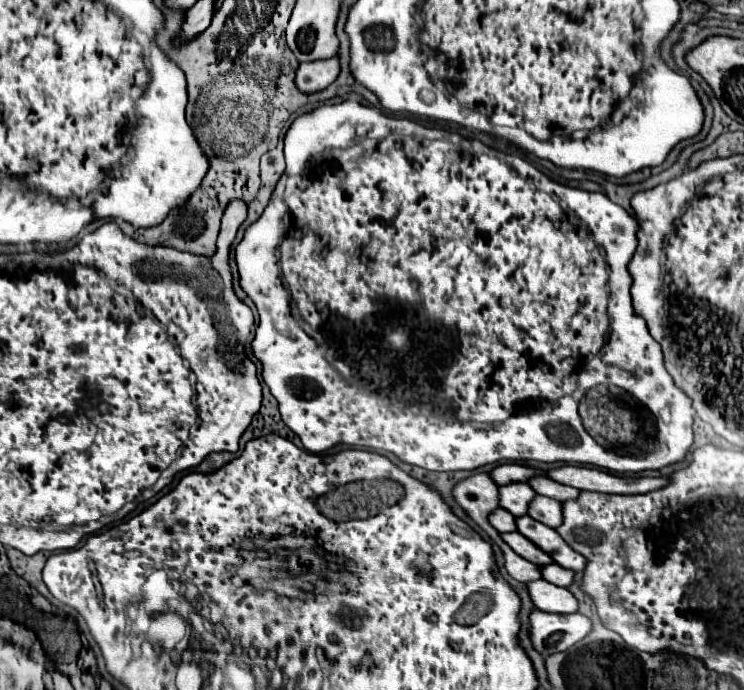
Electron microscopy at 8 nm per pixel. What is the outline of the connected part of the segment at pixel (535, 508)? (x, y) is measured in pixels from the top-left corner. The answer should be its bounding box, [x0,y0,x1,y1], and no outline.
[528,495,562,529]

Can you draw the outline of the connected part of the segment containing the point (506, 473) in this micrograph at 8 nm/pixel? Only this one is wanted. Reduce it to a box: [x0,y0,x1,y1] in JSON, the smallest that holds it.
[490,463,546,485]

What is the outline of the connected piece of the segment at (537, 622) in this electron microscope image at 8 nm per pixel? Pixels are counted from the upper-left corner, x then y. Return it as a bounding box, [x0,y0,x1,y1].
[530,611,592,657]

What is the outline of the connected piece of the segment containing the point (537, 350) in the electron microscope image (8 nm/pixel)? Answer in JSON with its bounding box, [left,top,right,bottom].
[236,99,696,473]

